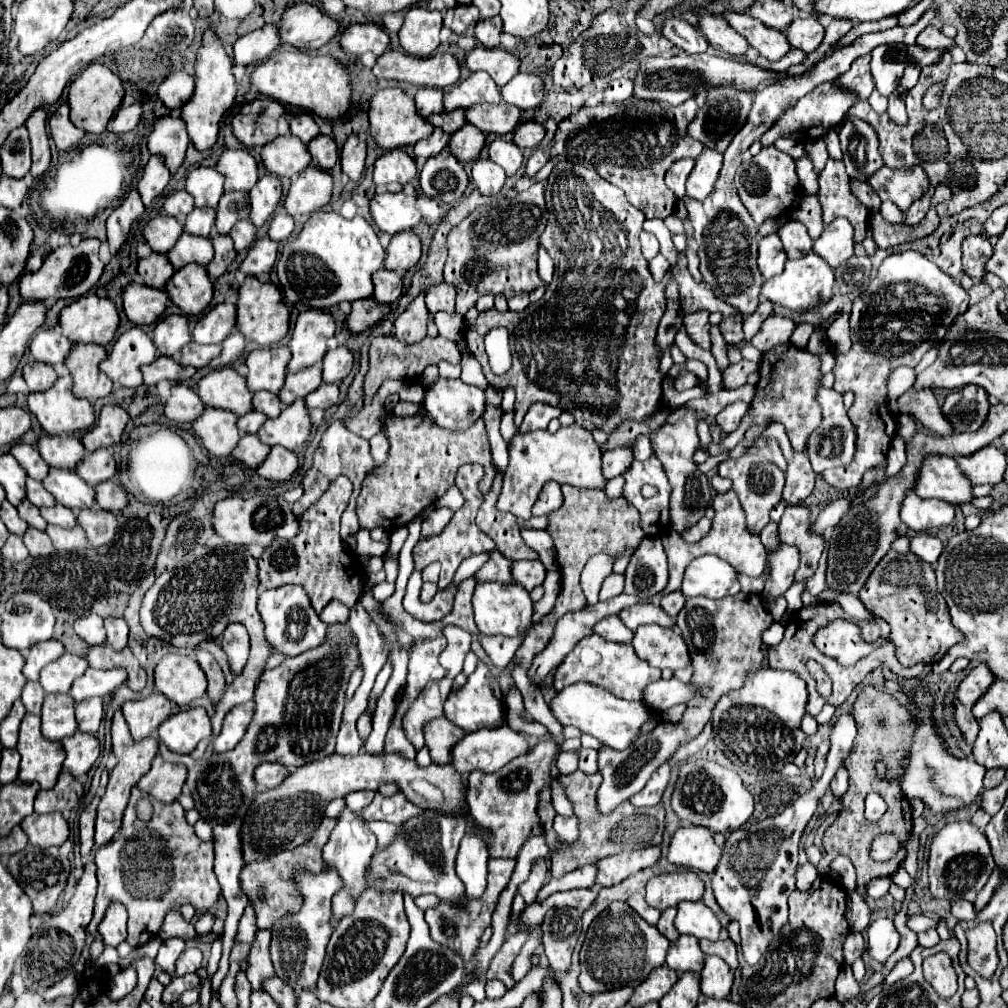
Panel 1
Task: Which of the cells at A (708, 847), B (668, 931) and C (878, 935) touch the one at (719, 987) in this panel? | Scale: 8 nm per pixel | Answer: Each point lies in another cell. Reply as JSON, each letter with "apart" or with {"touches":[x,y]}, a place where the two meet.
{"A":"apart","B":"apart","C":"apart"}

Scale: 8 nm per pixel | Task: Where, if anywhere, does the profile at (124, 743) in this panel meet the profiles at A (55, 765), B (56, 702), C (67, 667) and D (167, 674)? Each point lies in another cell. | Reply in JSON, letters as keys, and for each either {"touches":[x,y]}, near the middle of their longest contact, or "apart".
{"A":"apart","B":"apart","C":"apart","D":"apart"}

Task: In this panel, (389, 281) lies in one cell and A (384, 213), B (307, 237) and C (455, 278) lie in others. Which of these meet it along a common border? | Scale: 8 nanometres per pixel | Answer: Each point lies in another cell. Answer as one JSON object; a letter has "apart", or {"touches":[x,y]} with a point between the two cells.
{"A":"apart","B":{"touches":[372,280]},"C":"apart"}

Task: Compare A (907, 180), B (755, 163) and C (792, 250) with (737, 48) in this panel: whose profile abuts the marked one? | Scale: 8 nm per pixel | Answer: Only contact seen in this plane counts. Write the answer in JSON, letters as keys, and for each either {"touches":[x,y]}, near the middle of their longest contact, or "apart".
{"A":"apart","B":"apart","C":"apart"}

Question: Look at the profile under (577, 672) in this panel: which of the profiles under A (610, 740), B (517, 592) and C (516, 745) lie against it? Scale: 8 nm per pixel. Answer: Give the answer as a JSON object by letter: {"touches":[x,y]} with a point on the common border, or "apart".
{"A":{"touches":[602,687]},"B":"apart","C":"apart"}

